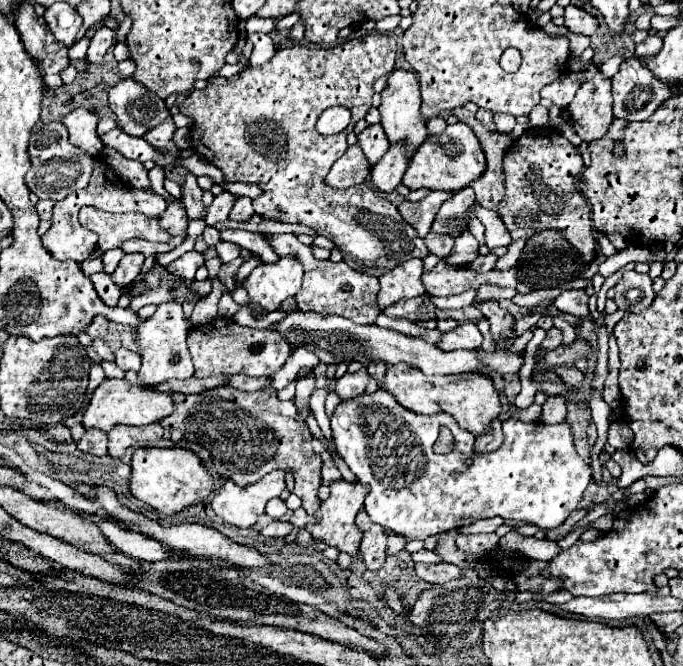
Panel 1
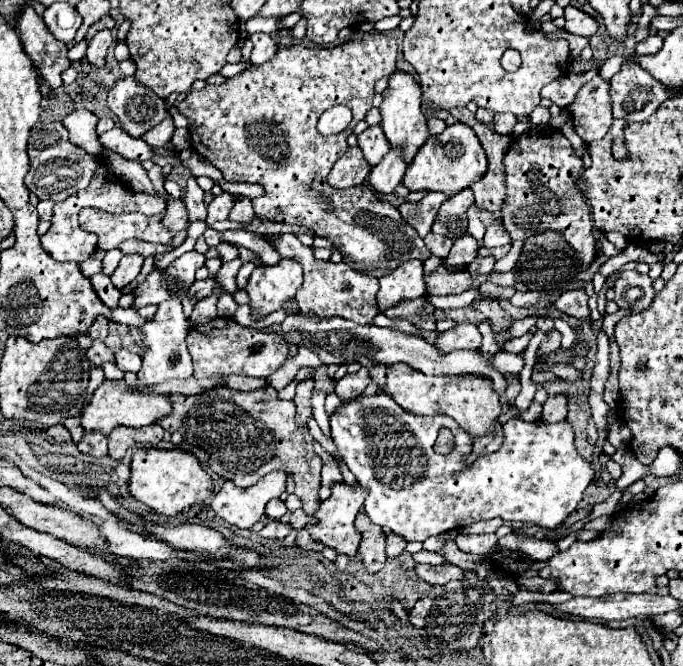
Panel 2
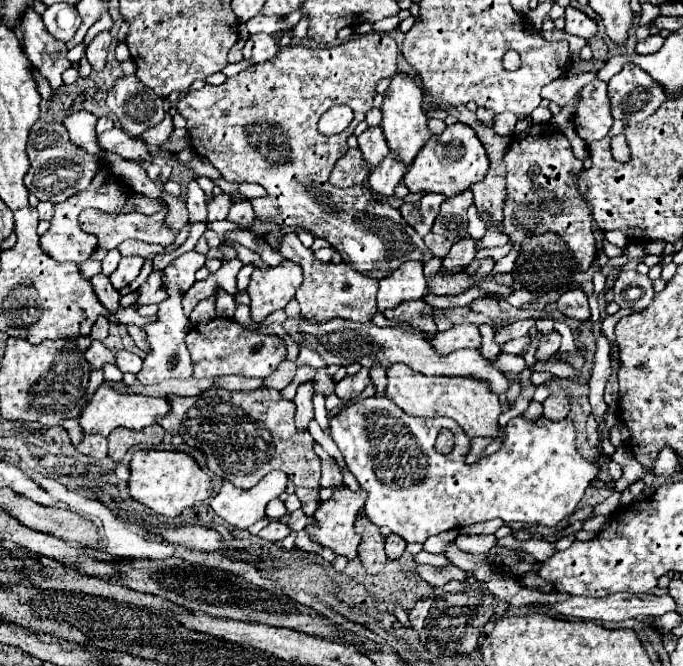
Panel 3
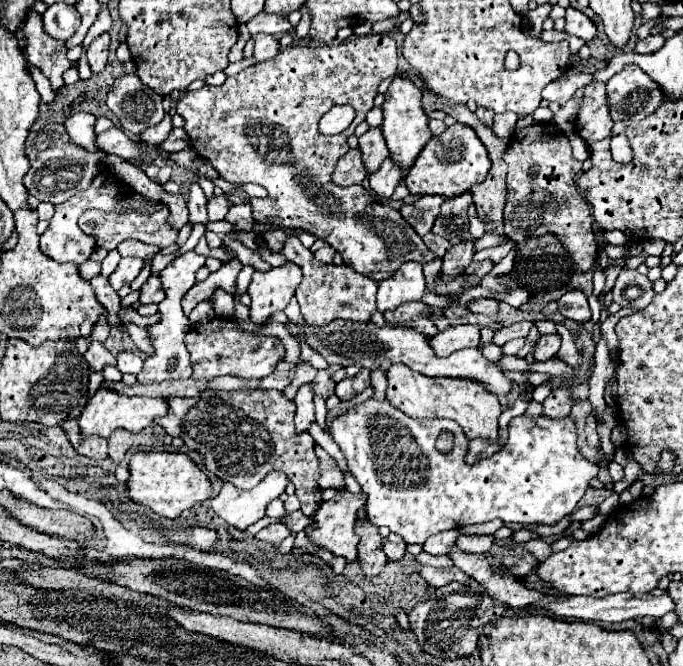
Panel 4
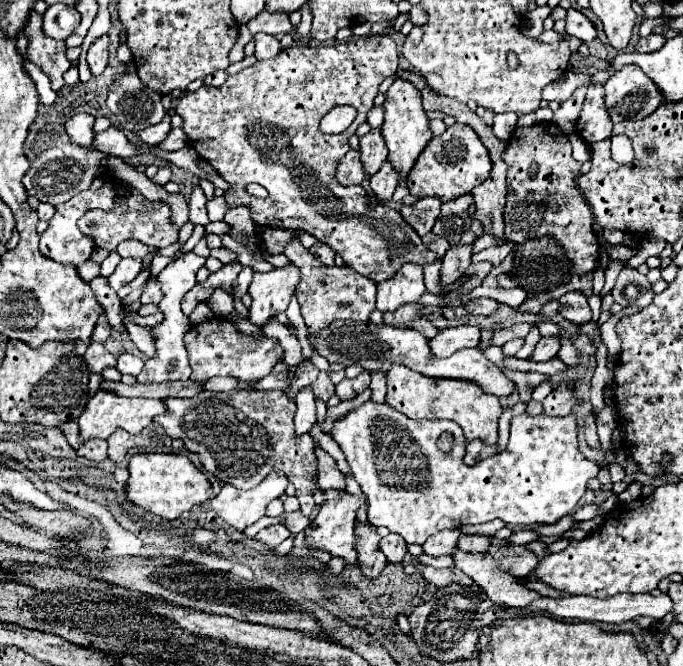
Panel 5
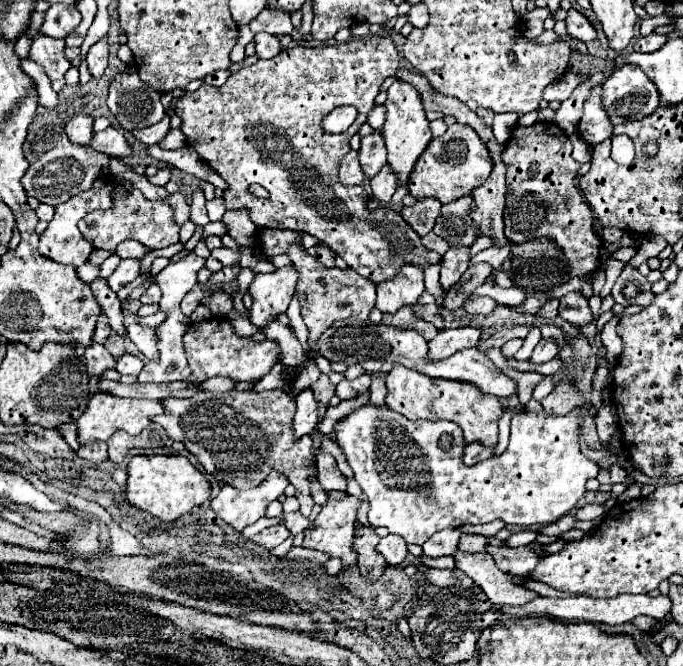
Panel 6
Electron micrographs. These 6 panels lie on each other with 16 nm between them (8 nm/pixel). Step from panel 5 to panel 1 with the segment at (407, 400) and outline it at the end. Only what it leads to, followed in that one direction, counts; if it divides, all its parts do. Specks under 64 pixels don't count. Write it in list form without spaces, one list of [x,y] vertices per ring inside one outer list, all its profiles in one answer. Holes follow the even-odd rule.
[[[398,364],[386,366],[386,376],[382,386],[394,394],[394,398],[408,410],[420,412],[420,414],[432,414],[432,412],[448,412],[456,418],[456,422],[476,434],[482,434],[486,426],[500,416],[500,396],[494,388],[494,380],[480,372],[464,372],[464,374],[452,374],[452,376],[426,376],[418,368],[410,364]]]

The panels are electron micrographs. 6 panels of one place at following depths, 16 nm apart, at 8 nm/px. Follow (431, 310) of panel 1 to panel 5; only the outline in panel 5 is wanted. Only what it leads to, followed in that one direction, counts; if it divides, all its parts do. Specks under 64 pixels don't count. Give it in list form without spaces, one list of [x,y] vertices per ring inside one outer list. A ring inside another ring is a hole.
[[[414,302],[414,304],[404,304],[396,312],[384,312],[384,322],[400,328],[412,328],[418,330],[420,334],[426,336],[426,340],[432,340],[438,334],[438,328],[424,316],[420,316],[424,304]]]

